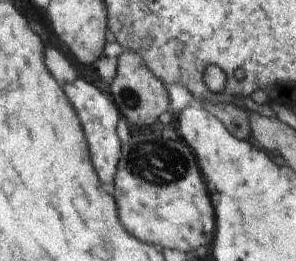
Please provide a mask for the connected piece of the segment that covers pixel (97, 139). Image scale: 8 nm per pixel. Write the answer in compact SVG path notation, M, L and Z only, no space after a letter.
M81 78L65 86L65 92L69 92L69 100L73 100L73 104L77 104L77 112L81 112L81 124L85 124L85 136L89 136L89 148L93 148L93 164L97 164L97 172L101 172L101 182L109 186L113 184L119 152L123 148L116 134L119 112L105 94L101 94L93 84L83 82Z

